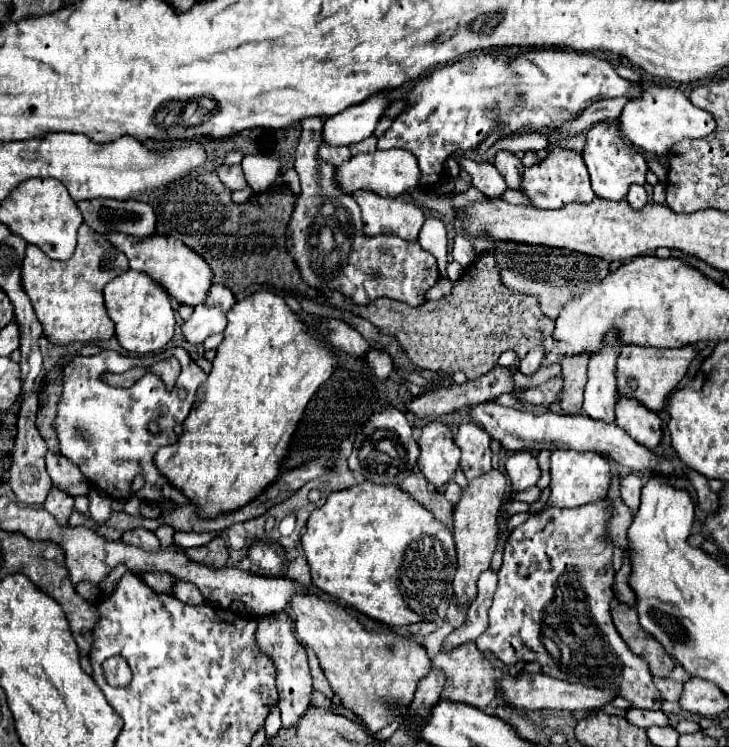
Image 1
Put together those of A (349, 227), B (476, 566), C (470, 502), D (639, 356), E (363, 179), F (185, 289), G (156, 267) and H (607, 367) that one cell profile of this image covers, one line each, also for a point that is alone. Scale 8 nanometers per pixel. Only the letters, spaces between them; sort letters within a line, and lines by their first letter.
A
B C
D
E
F G
H

